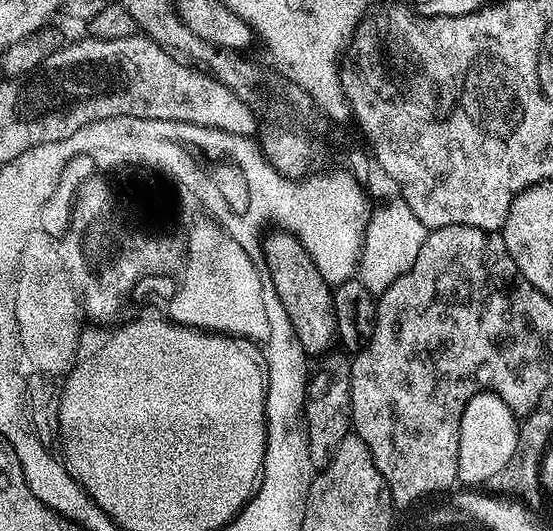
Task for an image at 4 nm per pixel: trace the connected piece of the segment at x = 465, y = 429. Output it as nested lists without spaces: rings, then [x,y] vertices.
[[[489,391],[485,393],[477,393],[470,400],[468,407],[462,416],[460,423],[460,447],[458,448],[458,481],[466,487],[482,487],[492,479],[492,475],[496,475],[496,471],[500,471],[500,467],[504,467],[504,463],[508,463],[508,459],[512,459],[512,451],[516,451],[516,439],[518,438],[518,427],[520,421],[516,416],[510,404],[497,393]]]

